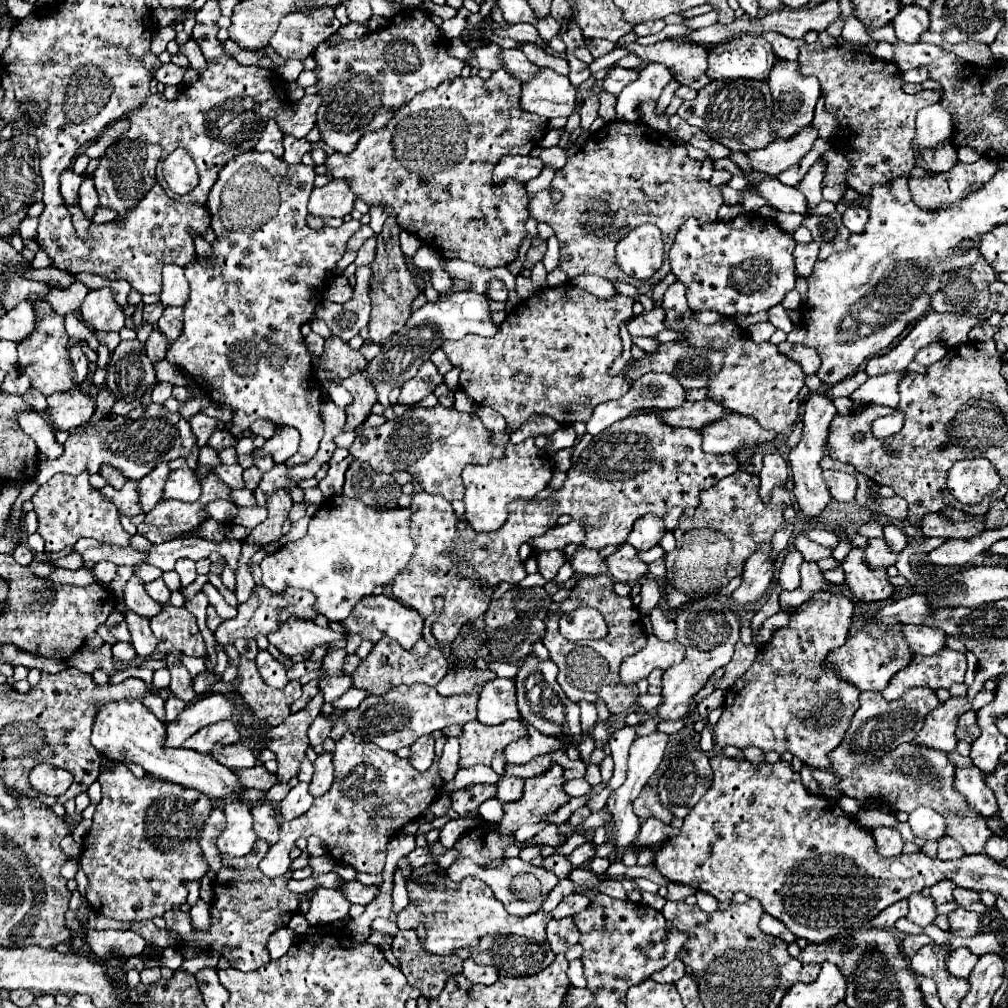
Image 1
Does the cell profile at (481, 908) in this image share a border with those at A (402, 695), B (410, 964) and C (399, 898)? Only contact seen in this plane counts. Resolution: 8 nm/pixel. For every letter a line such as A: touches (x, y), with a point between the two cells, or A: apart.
A: apart
B: touches (433, 953)
C: touches (408, 897)

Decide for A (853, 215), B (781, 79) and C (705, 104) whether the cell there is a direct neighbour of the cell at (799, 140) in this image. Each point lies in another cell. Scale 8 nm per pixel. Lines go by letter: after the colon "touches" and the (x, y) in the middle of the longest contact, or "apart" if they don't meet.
A: apart
B: touches (795, 133)
C: touches (762, 147)

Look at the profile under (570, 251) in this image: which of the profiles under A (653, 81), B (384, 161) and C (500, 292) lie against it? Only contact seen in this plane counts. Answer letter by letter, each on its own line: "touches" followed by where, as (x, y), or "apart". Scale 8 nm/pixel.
A: touches (627, 121)
B: touches (527, 207)
C: apart

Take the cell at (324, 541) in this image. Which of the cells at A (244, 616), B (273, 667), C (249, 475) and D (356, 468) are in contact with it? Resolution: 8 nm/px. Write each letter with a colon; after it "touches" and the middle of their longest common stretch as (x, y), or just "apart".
A: touches (295, 588)
B: apart
C: apart
D: touches (366, 504)

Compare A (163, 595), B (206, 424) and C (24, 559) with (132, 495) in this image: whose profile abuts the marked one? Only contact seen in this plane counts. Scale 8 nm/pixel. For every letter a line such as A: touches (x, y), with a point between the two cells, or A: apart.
A: apart
B: apart
C: apart

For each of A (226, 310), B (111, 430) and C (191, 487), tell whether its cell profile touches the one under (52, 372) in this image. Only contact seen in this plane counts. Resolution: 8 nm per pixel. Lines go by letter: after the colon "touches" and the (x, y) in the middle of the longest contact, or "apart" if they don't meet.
A: apart
B: apart
C: apart

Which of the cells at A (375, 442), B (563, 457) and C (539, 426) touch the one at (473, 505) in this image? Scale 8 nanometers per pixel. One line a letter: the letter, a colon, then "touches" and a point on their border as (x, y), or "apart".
A: touches (480, 464)
B: touches (552, 461)
C: touches (522, 440)

